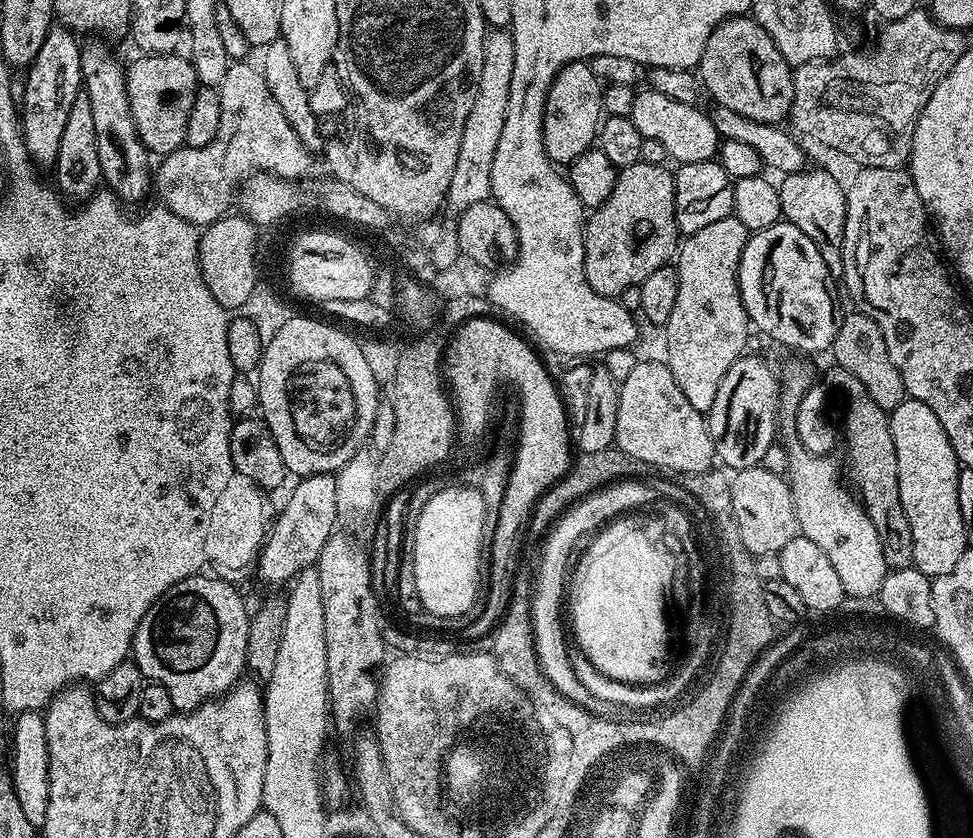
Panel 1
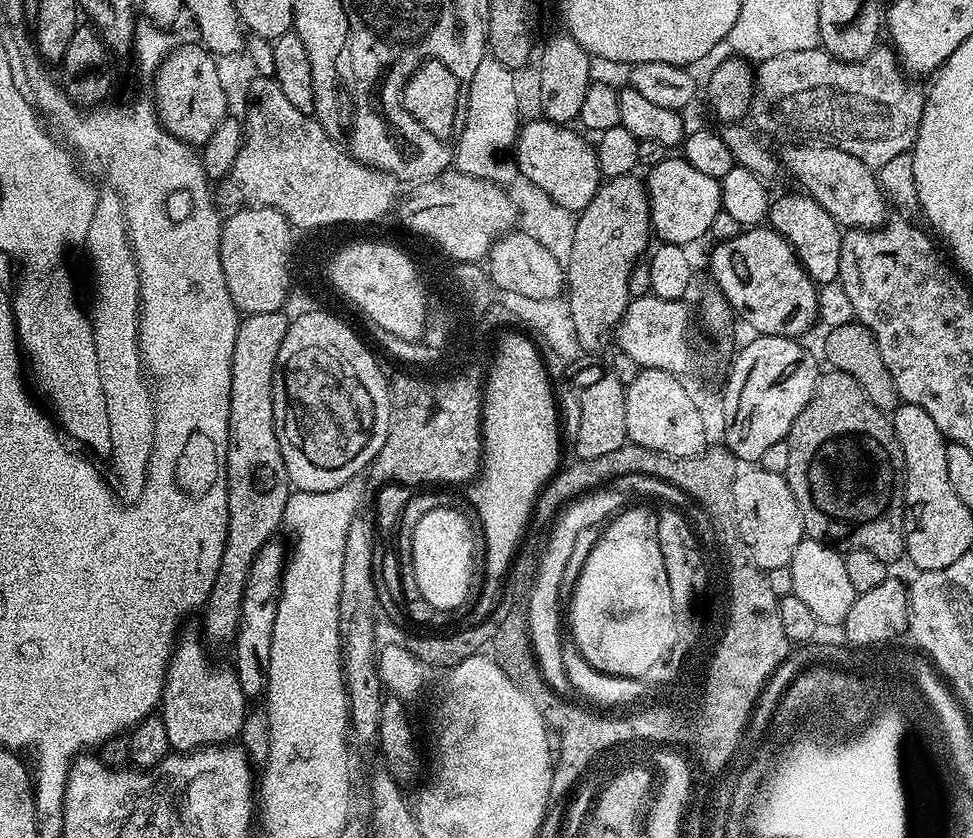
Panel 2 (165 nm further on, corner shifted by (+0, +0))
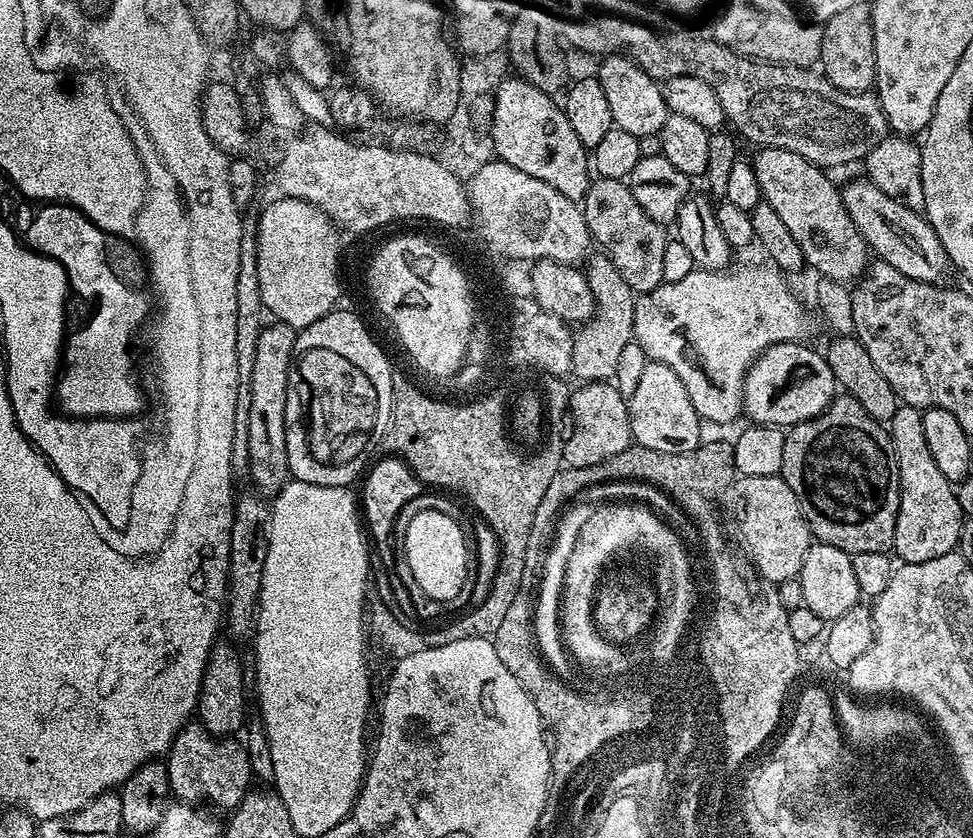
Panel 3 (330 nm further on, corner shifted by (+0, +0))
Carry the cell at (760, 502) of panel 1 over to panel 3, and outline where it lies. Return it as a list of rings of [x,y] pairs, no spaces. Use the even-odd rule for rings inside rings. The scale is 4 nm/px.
[[[779,474],[768,477],[741,476],[732,495],[741,531],[756,556],[753,566],[759,579],[764,582],[769,580],[772,586],[797,579],[814,537],[802,514],[802,506],[798,498],[794,498],[794,490],[786,486],[784,477]]]

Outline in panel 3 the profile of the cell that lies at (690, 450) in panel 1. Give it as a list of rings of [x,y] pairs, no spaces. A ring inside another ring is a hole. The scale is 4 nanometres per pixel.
[[[655,362],[646,366],[634,398],[628,400],[628,413],[632,439],[639,447],[662,454],[682,454],[696,451],[702,443],[700,415],[694,410],[694,402],[690,402],[690,394],[686,394],[686,386],[682,386],[682,378],[670,366]]]

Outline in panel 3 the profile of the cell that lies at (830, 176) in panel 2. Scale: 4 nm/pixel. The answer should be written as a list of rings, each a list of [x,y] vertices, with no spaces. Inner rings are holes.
[[[867,178],[852,180],[840,188],[840,197],[850,214],[850,218],[858,226],[858,234],[867,242],[869,249],[876,252],[881,261],[894,270],[901,272],[906,278],[912,278],[922,284],[943,285],[954,269],[948,261],[942,242],[938,242],[938,234],[921,213],[907,209],[902,202],[895,201],[884,194],[878,186]]]

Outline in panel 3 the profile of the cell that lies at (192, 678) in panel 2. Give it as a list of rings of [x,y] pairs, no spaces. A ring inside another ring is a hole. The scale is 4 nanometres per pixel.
[[[199,722],[185,724],[166,753],[168,787],[177,801],[234,810],[253,787],[248,751],[236,738],[211,736]]]

